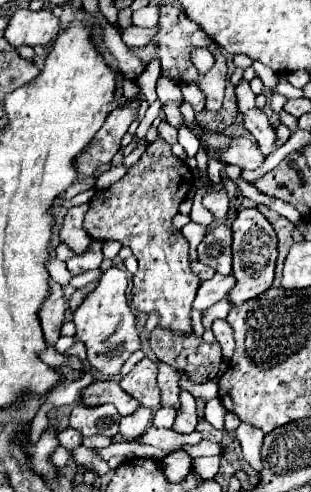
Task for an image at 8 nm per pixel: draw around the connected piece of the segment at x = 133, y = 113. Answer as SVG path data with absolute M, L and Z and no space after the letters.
M129 100L125 106L115 108L107 116L103 128L95 134L91 144L75 160L77 180L65 192L61 192L59 198L71 200L79 192L95 188L95 178L93 178L95 168L111 162L113 156L119 152L121 138L125 136L129 124L137 118L137 110L139 110L139 102L137 100Z

